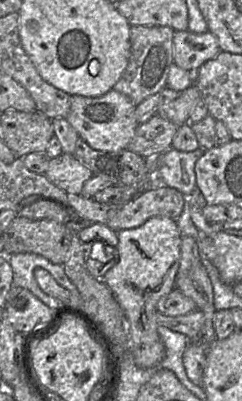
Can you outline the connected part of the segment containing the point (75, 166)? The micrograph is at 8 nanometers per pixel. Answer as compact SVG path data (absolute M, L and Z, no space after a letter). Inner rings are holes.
M63 153L49 159L44 175L67 194L81 195L85 182L93 176L93 173L74 155Z

